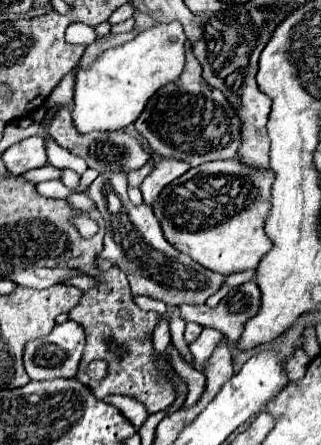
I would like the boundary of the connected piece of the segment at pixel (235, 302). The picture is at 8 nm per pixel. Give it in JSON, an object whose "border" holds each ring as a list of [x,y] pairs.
{"border":[[[247,281],[229,289],[219,307],[211,309],[207,305],[181,305],[179,315],[185,321],[195,321],[203,327],[219,329],[231,343],[235,343],[243,333],[243,323],[259,311],[259,299],[261,293],[255,281]]]}

